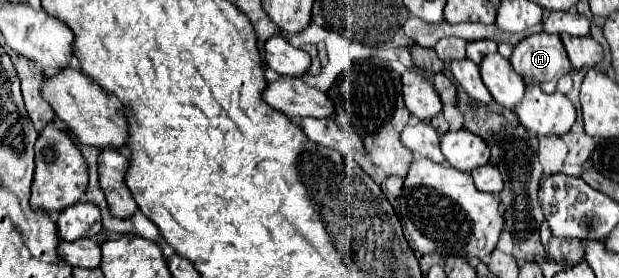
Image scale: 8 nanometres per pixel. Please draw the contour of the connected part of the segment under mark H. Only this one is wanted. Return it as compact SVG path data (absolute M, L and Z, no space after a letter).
M546 32L522 40L514 48L510 62L526 84L536 86L542 86L552 78L560 78L570 70L570 60L560 42L560 36Z

